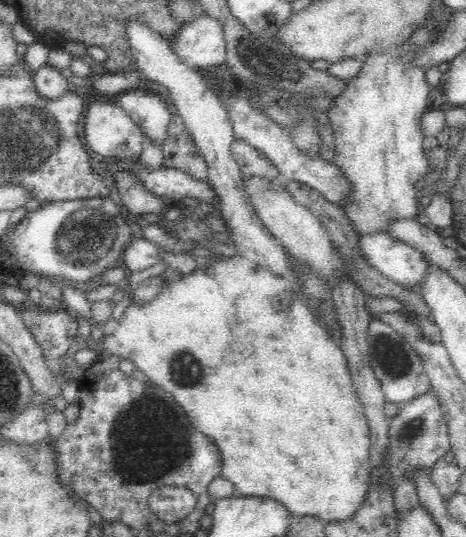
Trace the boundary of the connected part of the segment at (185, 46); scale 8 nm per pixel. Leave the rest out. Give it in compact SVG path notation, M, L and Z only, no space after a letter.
M209 16L182 28L167 40L170 50L187 66L204 69L225 62L226 43L221 24Z

